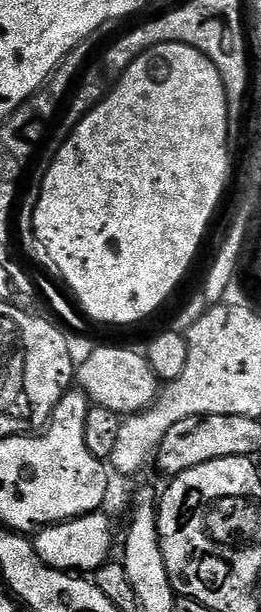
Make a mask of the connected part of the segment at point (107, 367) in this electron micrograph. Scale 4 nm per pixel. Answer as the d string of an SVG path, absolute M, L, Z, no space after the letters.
M99 346L83 362L81 360L76 367L75 382L92 405L120 416L148 410L161 391L161 383L146 355L119 346Z

